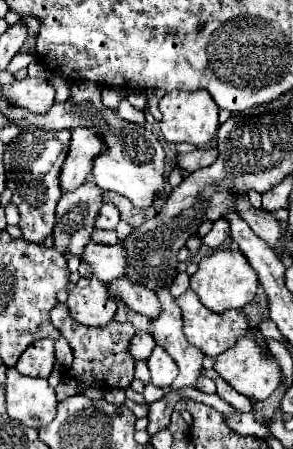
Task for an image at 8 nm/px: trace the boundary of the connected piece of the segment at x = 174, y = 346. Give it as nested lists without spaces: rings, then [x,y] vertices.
[[[161,288],[157,292],[161,300],[161,316],[153,320],[151,334],[155,336],[155,342],[163,346],[169,356],[179,366],[179,376],[171,384],[173,392],[181,392],[185,386],[195,388],[197,380],[203,372],[203,352],[197,346],[191,346],[183,336],[183,320],[181,320],[181,308],[177,306],[175,298],[171,296],[169,288]]]

